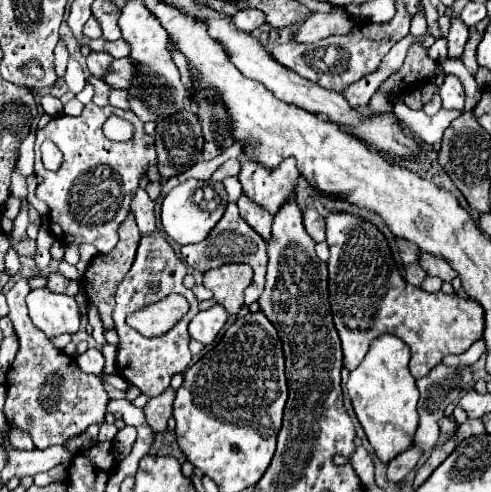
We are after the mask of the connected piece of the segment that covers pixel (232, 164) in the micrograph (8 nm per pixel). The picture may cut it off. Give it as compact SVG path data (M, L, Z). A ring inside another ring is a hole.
M230 159L230 161L226 161L216 173L214 173L214 179L216 181L222 181L224 177L234 177L234 175L238 175L240 173L240 161L238 159Z

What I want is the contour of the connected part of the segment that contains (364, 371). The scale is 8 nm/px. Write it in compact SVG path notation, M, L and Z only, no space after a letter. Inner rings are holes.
M382 335L370 345L370 351L350 373L346 383L354 413L382 463L390 463L396 455L414 445L414 433L418 427L418 387L408 371L408 361L408 345L394 335Z

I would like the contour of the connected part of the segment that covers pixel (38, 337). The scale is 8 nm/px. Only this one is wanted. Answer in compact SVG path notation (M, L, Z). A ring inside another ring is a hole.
M20 279L6 293L10 307L8 317L14 323L16 335L20 339L20 351L6 371L8 397L4 405L4 415L10 427L24 429L32 435L36 449L46 449L50 445L64 445L72 437L78 437L86 431L88 425L104 417L108 395L96 375L86 375L80 371L76 361L64 355L52 345L52 341L38 329L28 317L26 295L30 293L28 279Z

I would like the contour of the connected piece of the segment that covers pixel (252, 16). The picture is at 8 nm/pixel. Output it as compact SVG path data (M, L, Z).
M242 9L232 17L232 23L244 33L252 33L264 23L264 13L258 9Z

